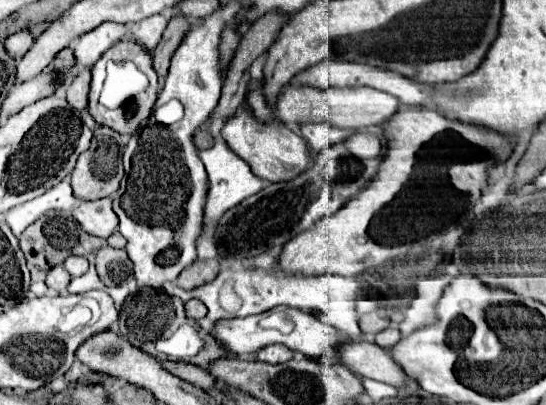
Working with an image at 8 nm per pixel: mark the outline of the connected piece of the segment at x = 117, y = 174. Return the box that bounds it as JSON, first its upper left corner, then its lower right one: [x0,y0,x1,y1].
[72,127,124,199]

